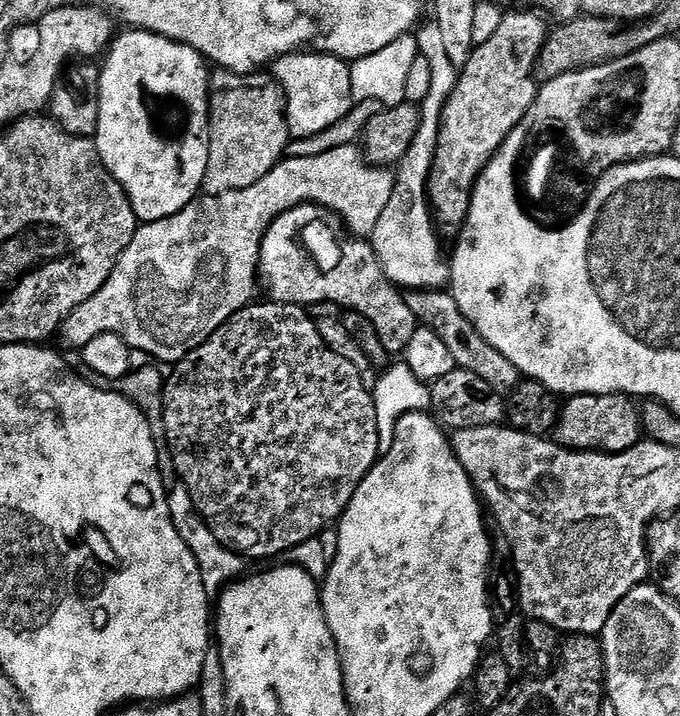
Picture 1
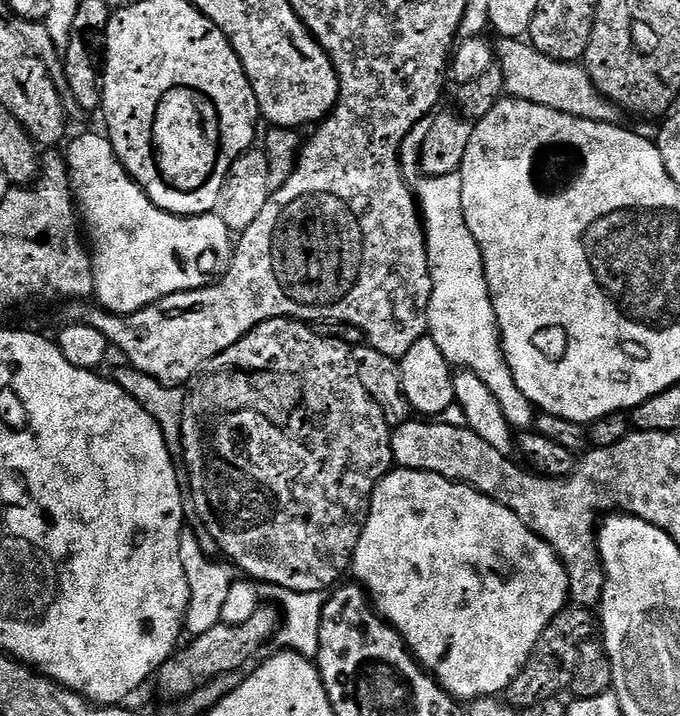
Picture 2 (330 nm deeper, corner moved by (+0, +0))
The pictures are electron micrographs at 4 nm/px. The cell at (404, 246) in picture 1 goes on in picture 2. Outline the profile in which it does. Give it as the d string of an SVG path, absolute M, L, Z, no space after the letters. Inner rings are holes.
M459 172L445 176L424 176L414 184L414 195L420 210L420 219L424 229L424 249L428 252L428 273L432 279L432 293L428 303L428 332L438 350L448 363L465 372L473 372L485 383L490 394L497 398L520 396L514 382L514 374L504 357L500 346L500 327L496 324L496 315L492 299L488 293L488 283L484 277L484 259L470 226L462 214L462 178Z

